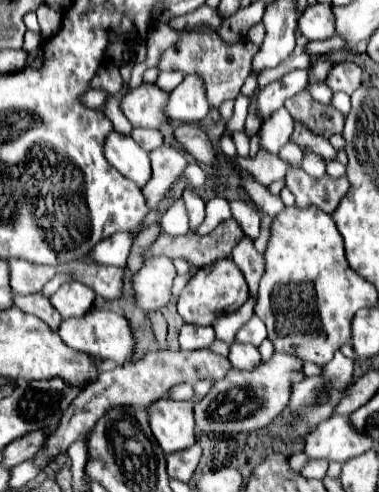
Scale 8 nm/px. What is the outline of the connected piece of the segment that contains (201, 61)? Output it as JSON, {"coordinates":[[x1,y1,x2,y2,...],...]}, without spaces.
{"coordinates":[[186,32,182,40,174,46,170,46,158,64,160,70,182,70,184,74,200,74,206,80,206,96,210,106,220,108,222,102,226,100,236,100,240,94,240,88,248,74,252,72,252,58,258,54,258,46,252,44,250,40,242,40,238,44,224,44,216,32,212,34,196,34,196,32]]}

